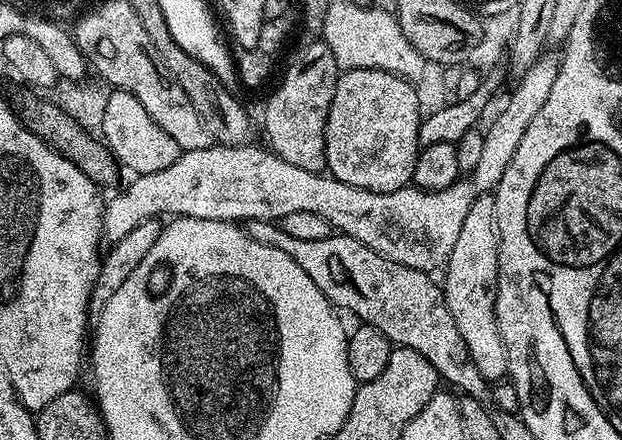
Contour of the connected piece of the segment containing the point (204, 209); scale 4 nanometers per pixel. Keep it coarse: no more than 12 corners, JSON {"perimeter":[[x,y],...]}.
{"perimeter":[[541,54],[447,189],[371,193],[268,146],[182,151],[105,203],[118,243],[145,219],[319,213],[436,272],[503,177],[561,60]]}

